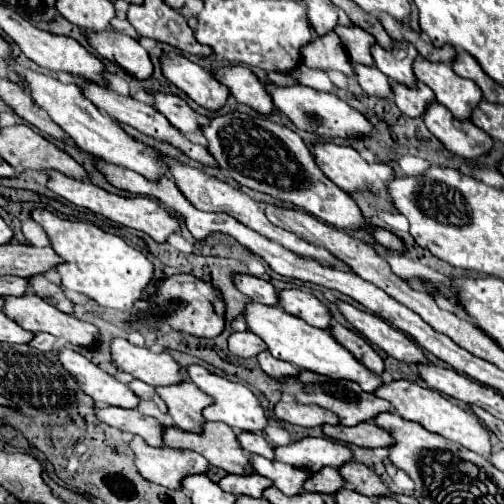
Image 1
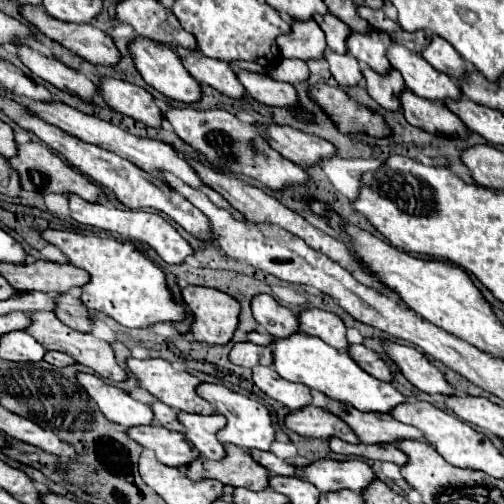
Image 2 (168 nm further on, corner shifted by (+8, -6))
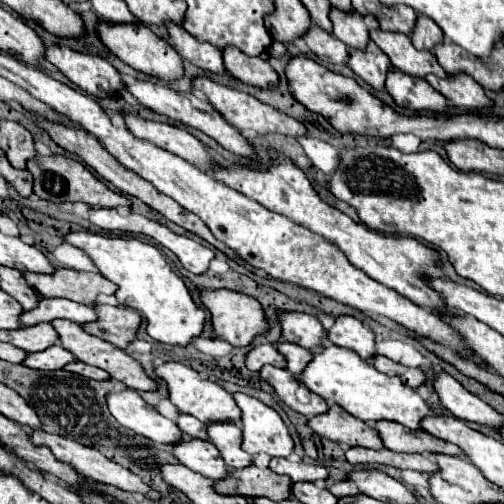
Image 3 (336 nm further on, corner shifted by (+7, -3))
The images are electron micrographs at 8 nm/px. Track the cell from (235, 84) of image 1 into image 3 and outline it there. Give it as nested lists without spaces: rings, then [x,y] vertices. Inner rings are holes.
[[[165,22],[165,28],[169,32],[167,42],[177,50],[177,54],[181,58],[185,58],[185,60],[193,62],[195,66],[209,70],[209,72],[225,72],[221,50],[217,50],[217,46],[207,44],[207,42],[199,42],[189,32],[185,32],[179,24]]]

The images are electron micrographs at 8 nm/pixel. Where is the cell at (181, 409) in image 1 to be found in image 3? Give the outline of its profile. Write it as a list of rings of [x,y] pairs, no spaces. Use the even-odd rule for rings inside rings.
[[[229,422],[209,424],[209,438],[219,448],[225,464],[229,468],[247,468],[253,464],[253,456],[249,456],[241,448],[241,428]]]

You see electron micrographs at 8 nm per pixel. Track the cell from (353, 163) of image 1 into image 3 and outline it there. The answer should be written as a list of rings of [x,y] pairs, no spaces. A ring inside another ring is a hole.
[[[197,76],[197,78],[193,78],[193,80],[191,80],[191,86],[193,86],[193,90],[203,92],[203,94],[207,96],[209,104],[211,104],[213,108],[217,108],[217,112],[221,112],[221,116],[223,116],[229,124],[233,124],[237,130],[253,130],[253,132],[259,132],[259,134],[279,132],[279,134],[295,136],[295,138],[303,136],[303,134],[307,132],[305,126],[299,124],[297,120],[293,120],[291,116],[287,116],[287,114],[275,110],[275,108],[269,106],[269,104],[259,102],[257,98],[253,98],[253,96],[247,94],[247,92],[239,92],[239,90],[227,88],[227,86],[215,82],[215,80],[207,78],[207,76]]]

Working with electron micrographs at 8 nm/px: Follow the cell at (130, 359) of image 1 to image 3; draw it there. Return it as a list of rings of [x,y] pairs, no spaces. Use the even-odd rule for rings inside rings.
[[[165,362],[165,364],[155,368],[155,374],[167,382],[169,400],[183,414],[191,414],[197,420],[201,420],[203,424],[211,424],[211,422],[235,422],[235,424],[241,424],[241,410],[235,404],[233,394],[223,390],[219,384],[215,384],[215,382],[211,382],[207,378],[201,378],[193,368],[181,364],[181,362]]]

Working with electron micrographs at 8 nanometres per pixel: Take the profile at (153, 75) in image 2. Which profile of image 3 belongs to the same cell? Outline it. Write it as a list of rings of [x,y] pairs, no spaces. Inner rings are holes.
[[[99,18],[99,24],[97,24],[95,30],[99,34],[99,40],[119,60],[129,64],[131,68],[135,68],[135,70],[139,70],[143,74],[155,76],[159,80],[165,80],[165,82],[179,80],[183,76],[183,60],[181,60],[181,56],[165,40],[155,36],[147,26],[143,26],[143,24],[109,24],[109,22]]]

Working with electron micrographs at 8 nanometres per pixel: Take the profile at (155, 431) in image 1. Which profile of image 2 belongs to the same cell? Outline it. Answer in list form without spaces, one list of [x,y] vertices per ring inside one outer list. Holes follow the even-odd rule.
[[[136,425],[136,427],[128,427],[126,435],[130,439],[134,439],[136,443],[140,443],[144,449],[150,449],[156,453],[156,459],[164,465],[170,467],[182,467],[188,465],[192,459],[196,459],[200,453],[192,447],[192,443],[188,443],[188,439],[184,439],[182,433],[170,431],[162,425]]]

